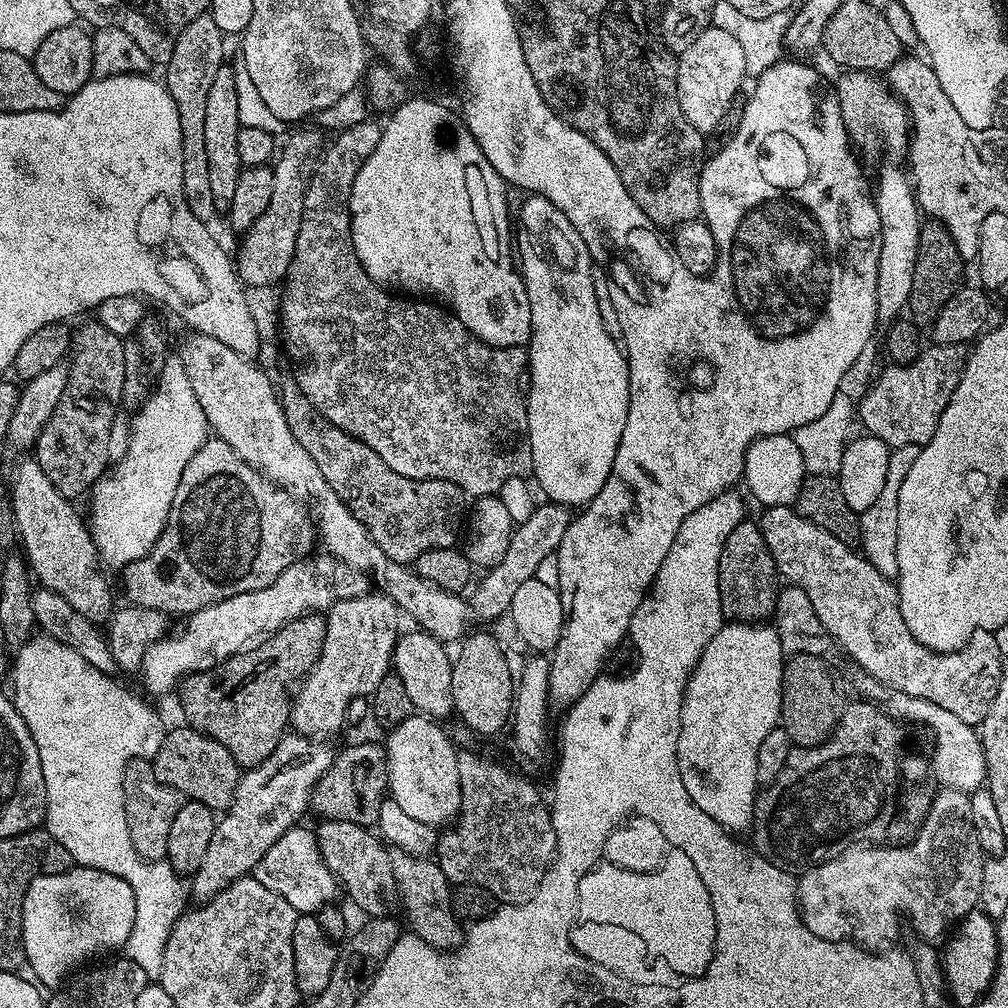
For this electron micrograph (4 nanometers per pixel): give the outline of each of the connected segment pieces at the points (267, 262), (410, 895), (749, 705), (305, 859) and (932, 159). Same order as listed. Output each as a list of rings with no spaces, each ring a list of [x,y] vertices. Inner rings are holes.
[[[308,126],[297,127],[300,128],[297,132],[290,133],[288,141],[279,149],[271,165],[274,190],[270,193],[270,206],[266,206],[266,214],[262,214],[248,231],[243,233],[244,241],[240,244],[240,253],[235,253],[236,274],[240,278],[241,285],[249,289],[264,288],[267,284],[278,283],[279,280],[281,283],[287,277],[292,259],[296,257],[296,243],[302,226],[304,195],[314,165],[326,144],[326,139],[324,140],[323,134],[318,129],[304,127]]]
[[[397,851],[392,856],[392,879],[395,891],[398,896],[400,892],[400,900],[404,903],[404,912],[408,915],[409,926],[412,927],[409,929],[415,935],[441,950],[459,948],[463,944],[465,929],[460,917],[452,910],[450,881],[435,859]]]
[[[728,622],[704,647],[700,660],[692,668],[684,687],[684,701],[680,707],[680,733],[676,743],[676,761],[686,786],[686,794],[714,822],[733,834],[751,829],[752,808],[758,795],[758,746],[770,730],[780,724],[782,674],[786,653],[780,644],[775,627],[755,623]]]
[[[304,827],[286,830],[286,834],[282,834],[270,846],[270,850],[262,854],[254,869],[254,879],[262,882],[266,890],[274,890],[274,894],[286,898],[297,914],[316,914],[324,905],[331,905],[336,900],[338,881],[335,874],[324,865],[315,831],[311,827]]]
[[[901,55],[898,62],[894,62],[892,67],[886,73],[887,83],[893,92],[904,101],[904,106],[908,110],[910,117],[911,136],[908,142],[906,159],[912,163],[910,167],[910,176],[914,181],[914,193],[916,202],[919,205],[921,213],[929,212],[933,221],[943,224],[945,230],[954,238],[956,249],[960,259],[965,262],[975,261],[978,254],[978,242],[980,241],[980,231],[976,224],[964,224],[960,220],[960,208],[962,206],[962,184],[961,180],[966,174],[974,174],[978,171],[974,163],[974,146],[970,146],[970,134],[972,129],[962,122],[962,114],[954,110],[950,98],[946,98],[946,90],[942,90],[942,82],[938,82],[938,74],[934,74],[932,65],[927,59],[916,56]]]

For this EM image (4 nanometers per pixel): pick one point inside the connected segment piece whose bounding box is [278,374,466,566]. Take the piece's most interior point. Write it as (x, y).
(405, 517)

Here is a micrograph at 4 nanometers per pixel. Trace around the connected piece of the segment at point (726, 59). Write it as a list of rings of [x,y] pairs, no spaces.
[[[711,26],[702,30],[702,34],[698,34],[694,42],[690,42],[688,49],[679,53],[676,60],[676,81],[678,82],[678,102],[690,126],[694,126],[705,134],[715,133],[723,125],[720,123],[728,120],[728,112],[732,108],[734,98],[741,95],[740,87],[746,83],[746,54],[742,54],[742,45],[738,43],[738,38],[734,38],[727,30],[718,30]]]

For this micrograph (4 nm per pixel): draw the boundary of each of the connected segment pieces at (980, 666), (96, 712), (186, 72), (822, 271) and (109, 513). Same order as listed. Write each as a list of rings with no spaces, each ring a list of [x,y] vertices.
[[[783,504],[765,507],[761,512],[764,513],[758,517],[758,525],[773,555],[777,573],[783,579],[785,576],[789,585],[806,590],[806,598],[810,598],[810,603],[814,605],[814,614],[818,614],[818,622],[822,622],[825,633],[844,647],[845,654],[861,668],[861,673],[882,681],[895,692],[934,702],[934,706],[950,710],[950,714],[962,718],[962,722],[973,726],[983,722],[994,702],[994,694],[998,694],[1002,674],[1000,651],[993,633],[978,630],[957,652],[930,651],[918,642],[918,638],[914,638],[914,634],[910,634],[900,613],[900,596],[895,583],[889,577],[878,574],[878,570],[874,570],[874,566],[870,566],[870,562],[853,545],[838,542],[834,534],[826,534],[822,526],[814,526],[814,522],[798,515],[795,507]]]
[[[43,634],[33,635],[25,644],[15,649],[14,663],[10,668],[11,676],[12,688],[10,687],[10,695],[16,705],[18,714],[22,714],[22,718],[34,738],[34,746],[38,746],[38,758],[42,762],[42,778],[46,786],[46,802],[48,803],[44,808],[43,827],[51,836],[58,838],[58,842],[62,842],[62,846],[66,846],[66,850],[70,850],[73,861],[79,867],[93,868],[94,870],[102,870],[106,874],[114,874],[118,878],[122,878],[122,882],[129,884],[130,890],[134,890],[134,926],[130,930],[130,938],[125,942],[123,951],[126,953],[127,959],[134,961],[138,966],[142,966],[142,970],[150,978],[159,977],[160,967],[162,966],[162,954],[166,948],[170,930],[176,924],[177,917],[186,908],[186,903],[184,904],[184,896],[186,900],[186,888],[185,885],[184,888],[180,885],[180,882],[182,882],[181,875],[174,871],[166,859],[144,860],[134,850],[134,842],[130,842],[130,826],[126,826],[126,806],[124,805],[124,791],[122,790],[122,774],[124,773],[126,762],[138,759],[151,760],[154,754],[158,754],[158,746],[162,746],[166,724],[160,721],[159,714],[146,701],[139,700],[132,692],[127,692],[119,684],[119,679],[107,676],[105,672],[99,672],[97,668],[87,667],[84,659],[76,655],[74,649],[65,644],[60,644],[53,636],[45,636]]]
[[[202,15],[194,18],[182,30],[174,46],[174,54],[166,66],[168,93],[178,106],[178,122],[182,122],[182,186],[184,197],[194,214],[194,218],[208,222],[218,211],[214,194],[210,191],[210,165],[206,159],[206,93],[214,83],[214,74],[225,63],[225,33],[214,26],[214,18]]]
[[[781,58],[776,63],[770,65],[765,72],[758,77],[755,77],[754,84],[756,89],[752,92],[752,97],[747,97],[744,105],[744,113],[740,115],[738,123],[735,125],[736,133],[731,133],[730,139],[725,144],[724,149],[715,154],[709,155],[704,162],[704,169],[700,172],[700,210],[702,213],[702,220],[708,224],[710,230],[713,231],[714,242],[716,243],[716,266],[711,275],[695,276],[690,274],[688,276],[640,276],[634,282],[634,292],[629,292],[632,288],[631,283],[624,279],[616,279],[611,281],[612,285],[612,300],[614,310],[618,314],[618,326],[620,327],[620,336],[622,337],[622,347],[624,355],[628,357],[628,377],[630,378],[630,406],[626,414],[626,430],[622,430],[622,442],[618,442],[618,454],[614,456],[614,466],[610,470],[610,478],[606,478],[606,486],[602,486],[602,490],[598,490],[598,494],[589,504],[583,505],[582,511],[584,512],[573,515],[572,520],[568,523],[566,534],[562,534],[562,542],[556,547],[554,553],[554,580],[558,585],[558,591],[561,598],[561,606],[564,608],[564,625],[561,628],[561,637],[553,650],[550,652],[550,663],[548,665],[548,698],[553,705],[556,704],[560,710],[567,709],[579,696],[586,694],[588,687],[598,679],[601,675],[600,672],[605,670],[606,665],[609,663],[609,657],[612,655],[613,650],[619,646],[620,643],[626,640],[632,626],[632,615],[634,610],[638,610],[638,606],[643,602],[644,597],[647,596],[649,588],[651,588],[654,578],[658,574],[658,570],[662,566],[662,562],[666,562],[666,554],[670,550],[670,546],[674,546],[674,538],[678,534],[678,530],[682,526],[682,522],[686,518],[690,518],[690,514],[694,514],[694,510],[698,510],[698,506],[702,506],[706,502],[710,502],[714,498],[718,498],[723,492],[735,489],[741,483],[744,474],[744,459],[746,458],[746,450],[754,440],[760,436],[783,436],[785,434],[792,434],[796,428],[806,426],[807,423],[812,423],[816,419],[821,419],[822,414],[830,408],[831,403],[834,402],[834,396],[837,391],[841,389],[840,383],[842,378],[845,377],[846,372],[850,366],[857,361],[858,354],[861,353],[862,346],[866,342],[874,339],[872,331],[878,328],[878,321],[876,316],[876,300],[875,300],[875,287],[877,285],[878,277],[878,258],[879,247],[882,246],[882,227],[879,222],[878,206],[876,205],[876,198],[874,195],[873,185],[868,185],[868,180],[864,177],[864,172],[860,169],[858,161],[852,157],[852,152],[848,149],[850,137],[844,119],[842,118],[842,110],[840,104],[836,100],[836,93],[831,87],[828,88],[824,85],[824,80],[811,68],[808,64],[799,64],[796,60],[787,60]]]
[[[152,398],[144,404],[139,411],[135,413],[136,421],[132,424],[132,433],[126,436],[126,441],[130,444],[130,451],[128,451],[128,460],[124,460],[124,464],[119,463],[113,467],[103,478],[96,481],[94,487],[91,489],[90,497],[92,496],[92,522],[90,518],[90,531],[92,540],[96,543],[96,551],[102,557],[103,563],[108,564],[116,570],[123,570],[128,564],[134,563],[138,558],[148,555],[148,551],[154,546],[154,542],[158,542],[158,538],[162,534],[162,530],[166,526],[166,518],[170,514],[170,506],[174,502],[174,494],[178,490],[178,482],[182,482],[182,470],[186,470],[186,466],[190,462],[190,458],[194,458],[194,454],[198,454],[198,450],[203,446],[204,441],[209,439],[210,429],[208,426],[208,419],[206,414],[202,414],[202,410],[198,406],[198,402],[191,398],[185,398],[180,402],[168,404],[162,398]]]

